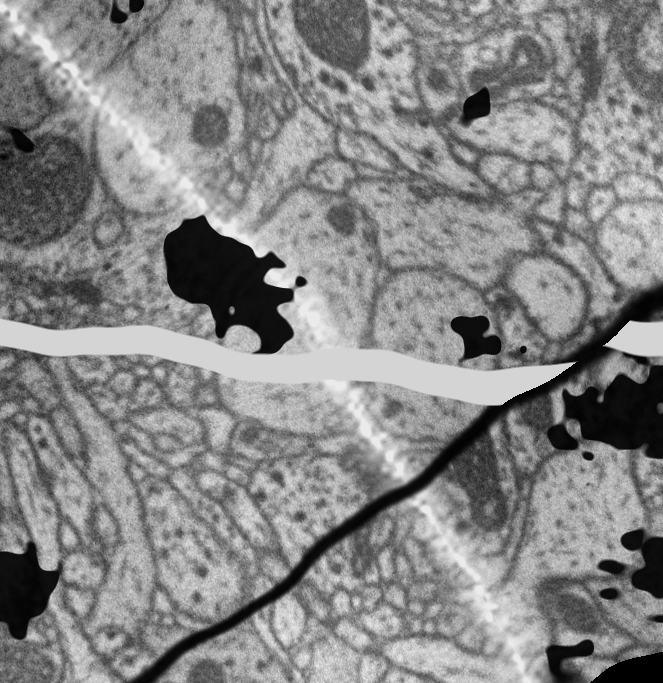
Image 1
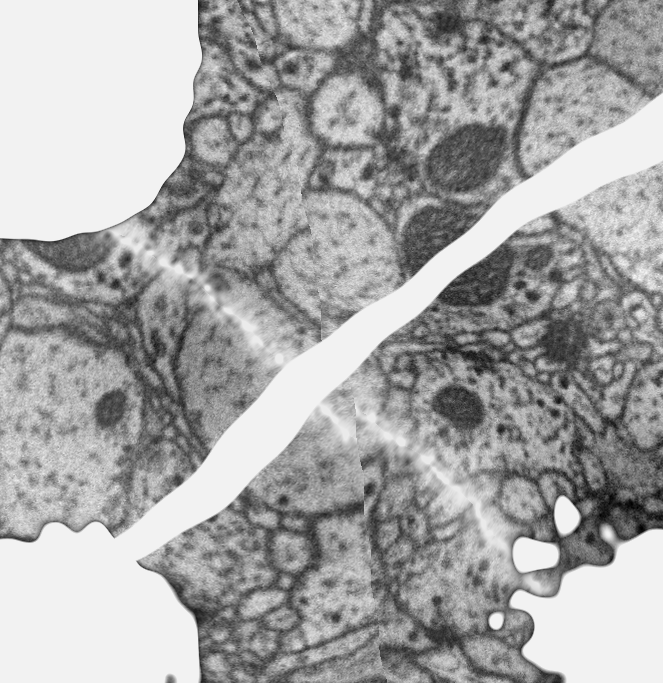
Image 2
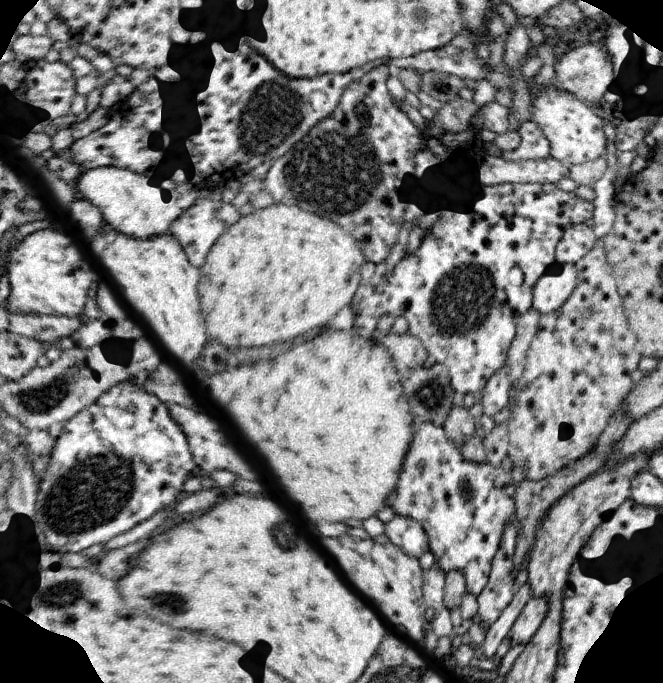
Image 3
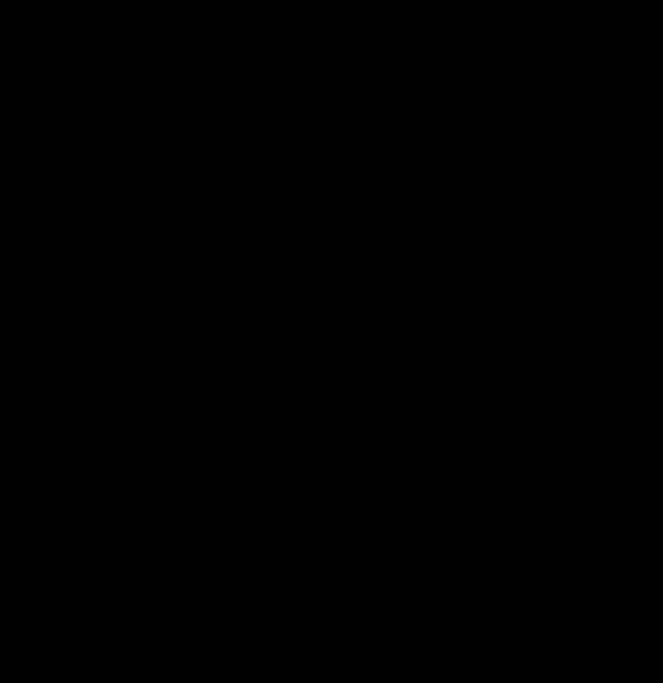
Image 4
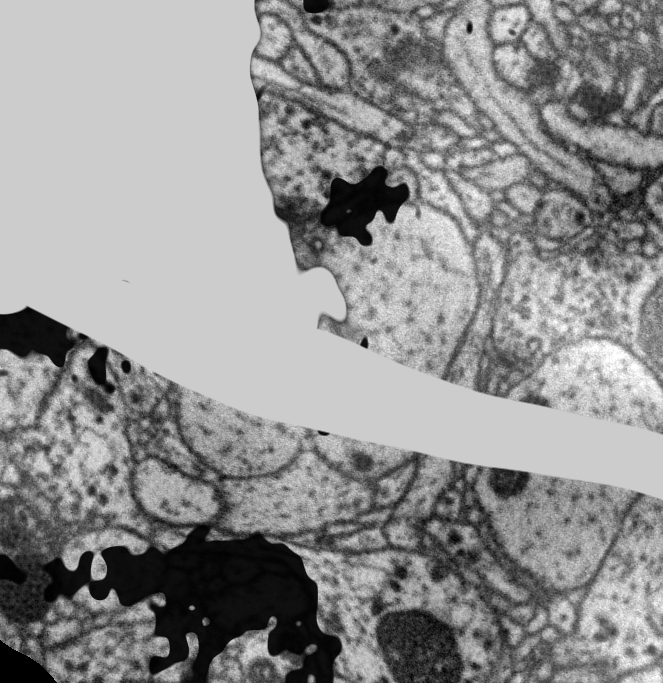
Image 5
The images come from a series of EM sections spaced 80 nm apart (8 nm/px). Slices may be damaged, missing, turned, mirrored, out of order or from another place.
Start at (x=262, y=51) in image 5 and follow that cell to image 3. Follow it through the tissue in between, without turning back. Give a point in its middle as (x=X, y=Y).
(x=575, y=243)

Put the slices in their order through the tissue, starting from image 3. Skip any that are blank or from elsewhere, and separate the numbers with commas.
3, 2, 1, 5

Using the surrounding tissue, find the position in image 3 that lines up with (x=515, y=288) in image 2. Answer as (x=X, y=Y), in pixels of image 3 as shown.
(x=373, y=142)

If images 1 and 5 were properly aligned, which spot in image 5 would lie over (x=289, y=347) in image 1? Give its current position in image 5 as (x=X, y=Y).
(x=412, y=265)

